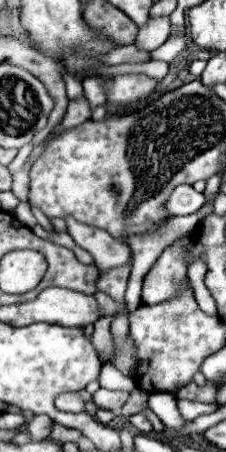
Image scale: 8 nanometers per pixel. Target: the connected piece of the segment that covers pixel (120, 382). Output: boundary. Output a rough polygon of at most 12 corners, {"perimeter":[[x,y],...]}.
{"perimeter":[[103,366],[99,384],[133,392],[135,380],[115,366]]}

